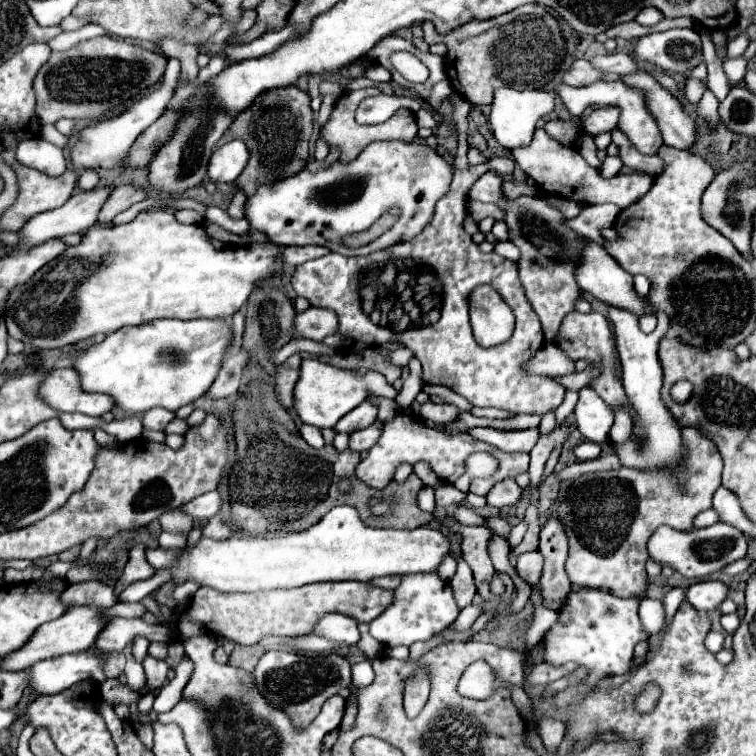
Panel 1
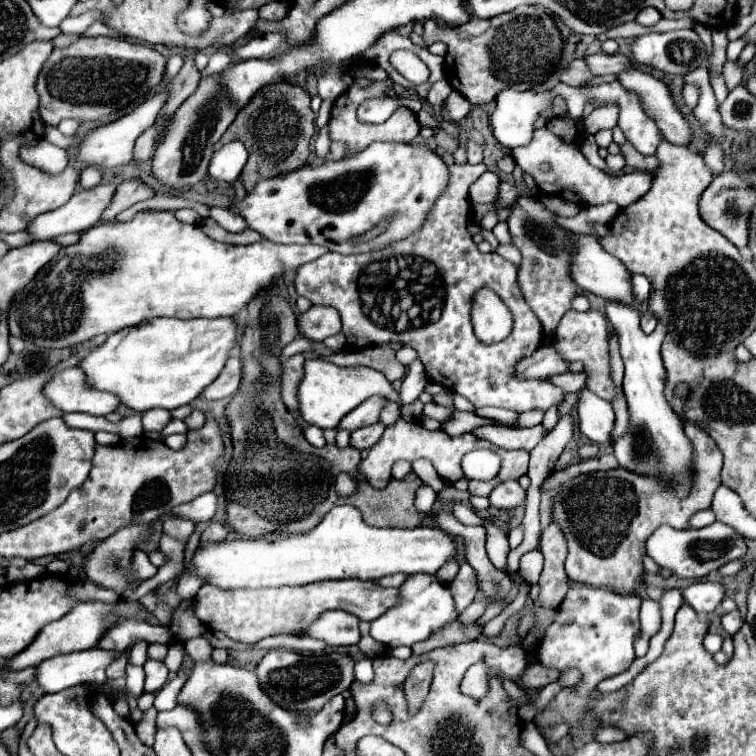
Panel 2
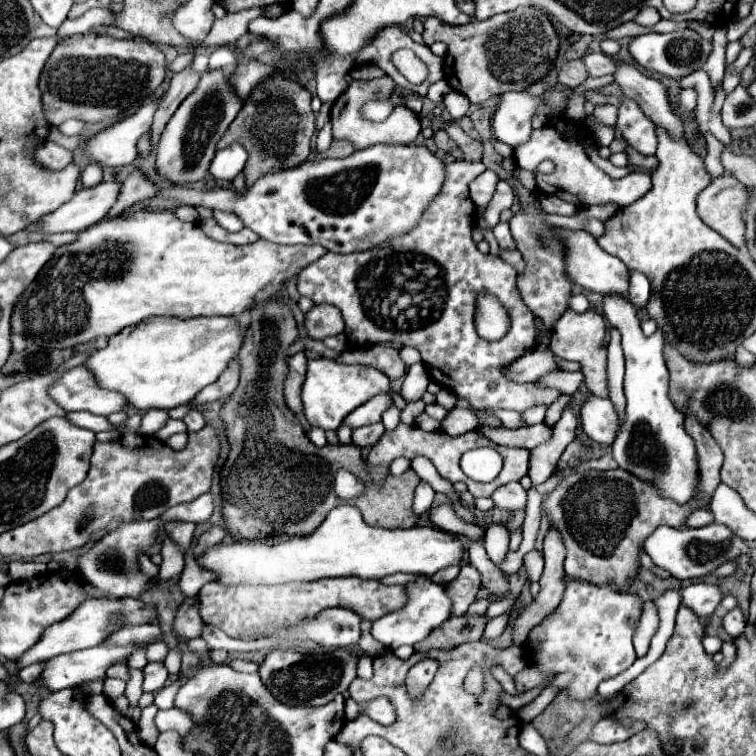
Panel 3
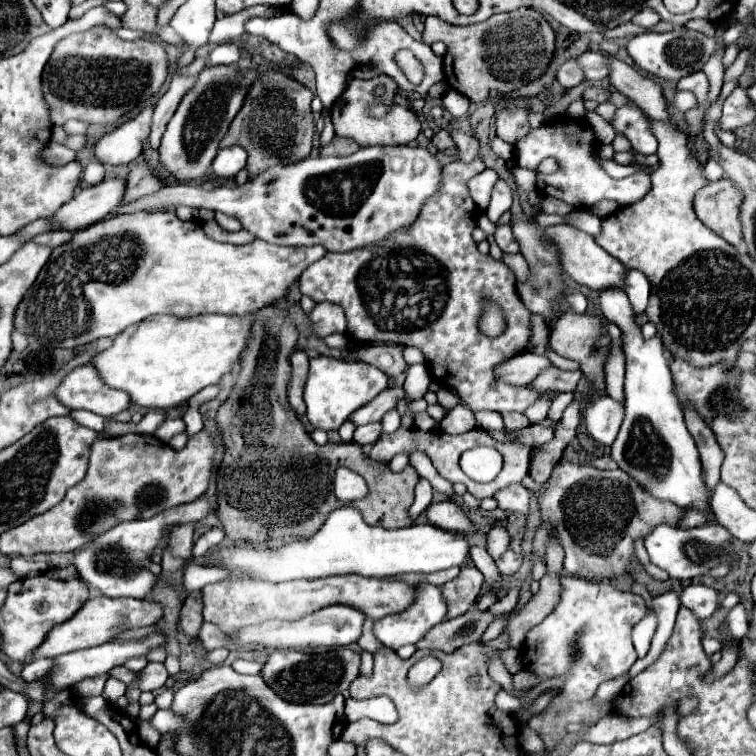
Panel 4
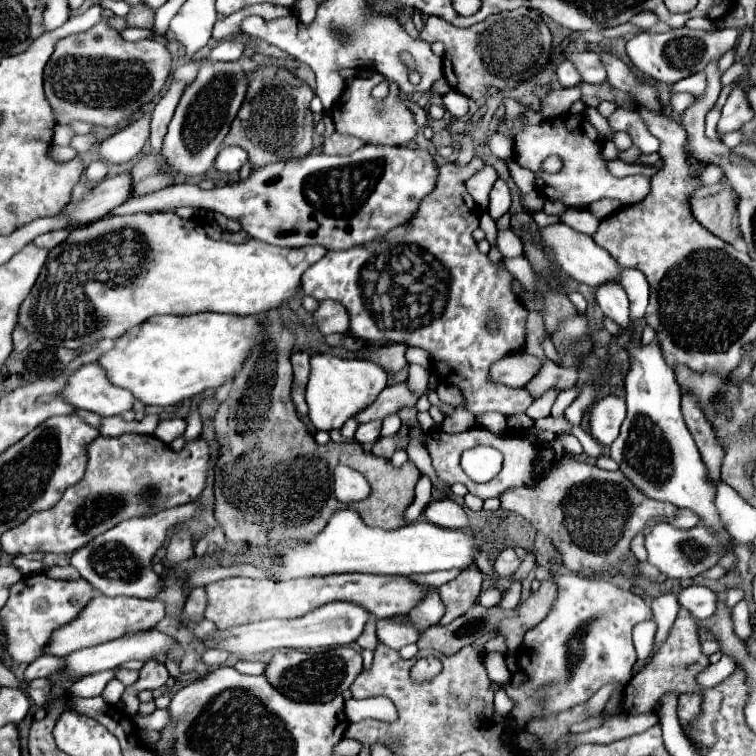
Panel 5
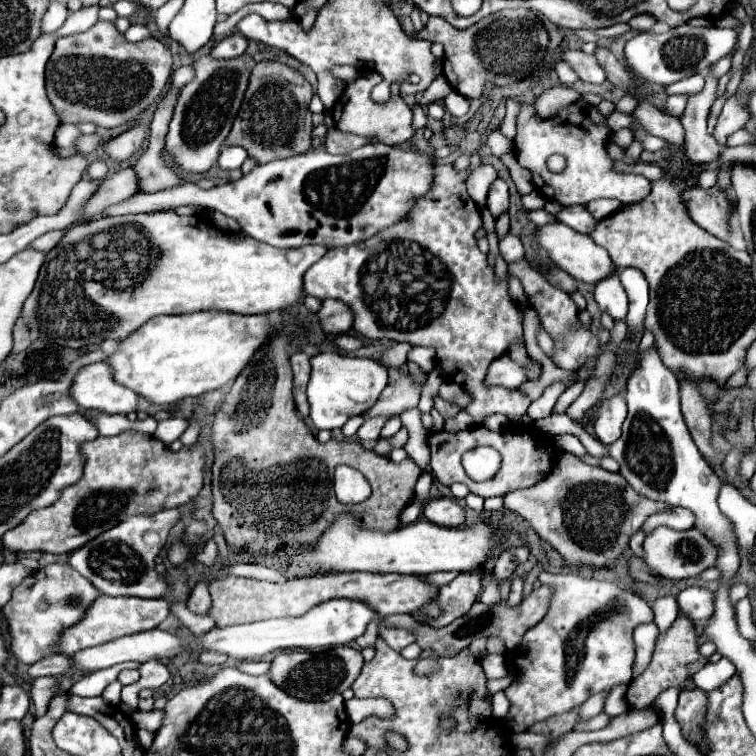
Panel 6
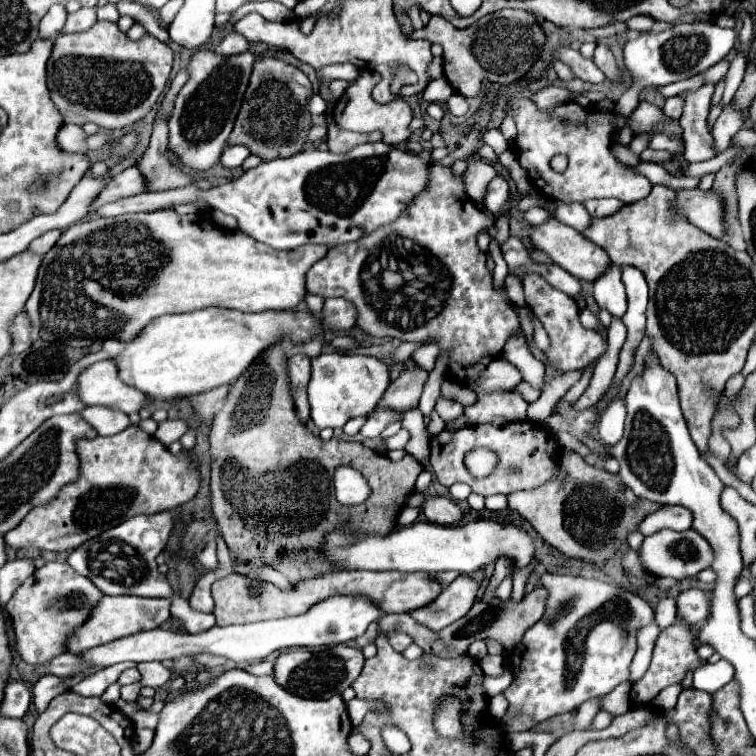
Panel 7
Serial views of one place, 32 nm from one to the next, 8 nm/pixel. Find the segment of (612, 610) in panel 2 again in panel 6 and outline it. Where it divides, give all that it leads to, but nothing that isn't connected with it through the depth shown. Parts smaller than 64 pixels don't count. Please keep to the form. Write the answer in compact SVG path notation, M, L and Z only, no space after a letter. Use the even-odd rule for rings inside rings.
M542 570L538 574L538 580L542 584L550 584L554 588L554 596L548 614L524 634L518 650L512 652L518 680L504 690L504 694L512 702L512 708L504 722L512 732L524 732L534 722L546 720L554 714L568 712L574 706L584 704L592 694L600 690L610 690L618 684L628 684L632 680L632 664L636 656L632 630L638 624L650 622L654 618L652 608L638 594L618 588L614 582L582 578L574 572L550 574L548 570Z

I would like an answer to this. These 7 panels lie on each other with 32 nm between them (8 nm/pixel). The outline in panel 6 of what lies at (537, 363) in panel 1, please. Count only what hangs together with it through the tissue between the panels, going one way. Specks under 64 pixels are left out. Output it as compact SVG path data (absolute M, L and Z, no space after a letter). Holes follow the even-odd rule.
M502 356L494 360L486 374L486 384L490 386L504 386L504 388L520 388L528 380L526 366L510 360L510 356Z

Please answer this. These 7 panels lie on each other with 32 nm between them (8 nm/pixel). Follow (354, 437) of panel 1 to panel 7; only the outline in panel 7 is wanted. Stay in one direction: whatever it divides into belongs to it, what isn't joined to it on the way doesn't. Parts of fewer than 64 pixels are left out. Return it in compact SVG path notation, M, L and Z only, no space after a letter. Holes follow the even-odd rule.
M376 412L376 414L372 414L372 416L366 420L366 424L364 424L362 430L360 430L360 436L364 436L364 438L378 438L380 432L382 432L392 420L400 420L400 418L402 418L402 414L396 414L396 412Z

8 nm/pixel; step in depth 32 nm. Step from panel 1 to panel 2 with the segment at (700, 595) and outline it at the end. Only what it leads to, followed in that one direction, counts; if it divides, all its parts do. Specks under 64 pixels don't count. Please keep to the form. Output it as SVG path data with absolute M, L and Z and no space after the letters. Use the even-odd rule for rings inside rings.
M696 582L684 592L684 602L700 614L710 614L724 600L724 586L720 582Z

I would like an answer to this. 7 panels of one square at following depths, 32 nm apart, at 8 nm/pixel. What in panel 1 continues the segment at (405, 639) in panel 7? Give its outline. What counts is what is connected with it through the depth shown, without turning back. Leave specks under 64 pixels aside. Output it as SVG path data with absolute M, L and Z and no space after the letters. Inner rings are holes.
M438 570L402 576L400 584L394 588L392 604L378 618L370 622L370 634L384 646L398 646L398 644L410 646L412 642L418 640L430 640L444 628L448 628L456 620L456 614L460 612L454 594L448 590L450 586L446 580L438 576Z

